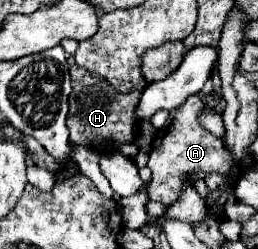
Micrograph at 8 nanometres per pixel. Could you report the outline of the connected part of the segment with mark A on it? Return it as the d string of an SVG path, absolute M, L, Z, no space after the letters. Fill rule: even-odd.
M200 93L188 97L182 107L170 111L168 123L156 135L156 145L152 145L150 159L148 159L148 167L152 171L152 181L148 185L148 197L152 201L160 201L162 205L170 205L180 193L184 177L190 177L194 181L196 189L200 191L200 195L206 197L204 177L208 173L212 173L212 171L220 171L220 173L234 171L232 155L224 149L222 139L214 137L210 131L206 131L204 127L198 125L196 117L204 105L216 107L218 99L214 99L212 95L200 95Z

